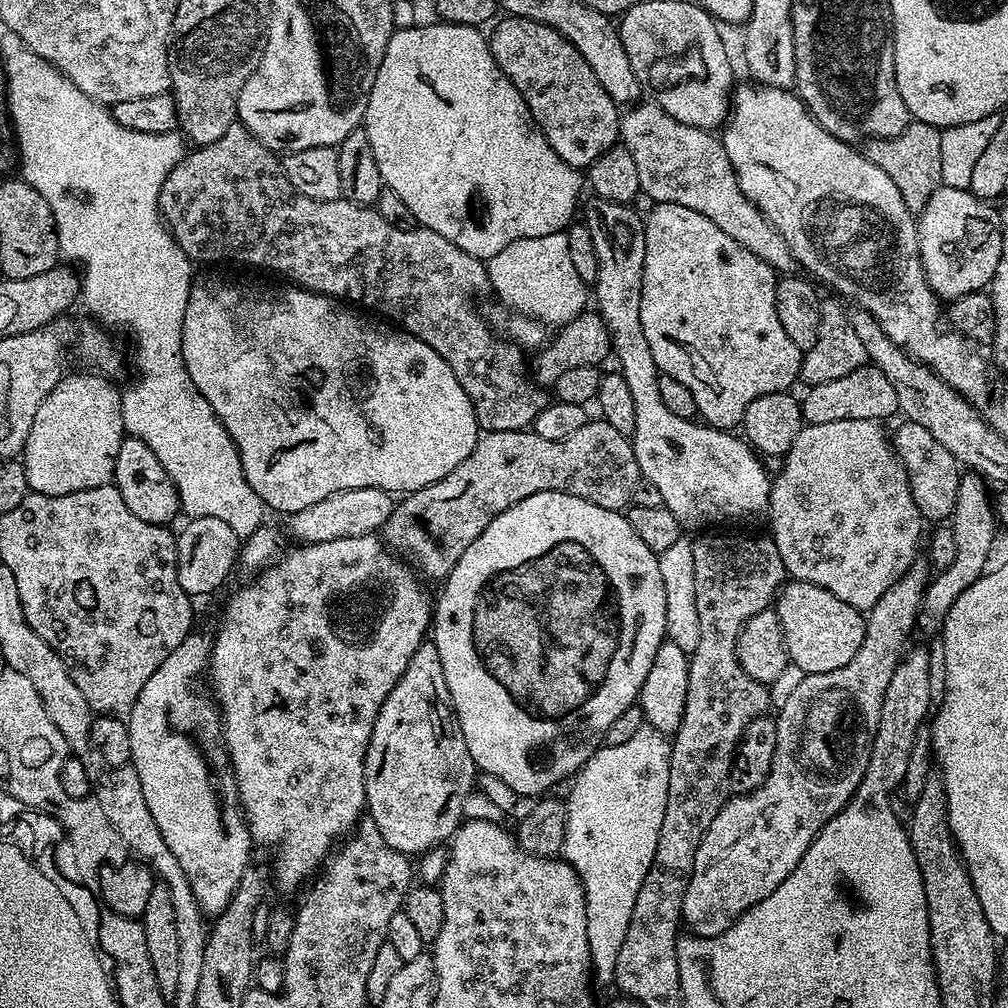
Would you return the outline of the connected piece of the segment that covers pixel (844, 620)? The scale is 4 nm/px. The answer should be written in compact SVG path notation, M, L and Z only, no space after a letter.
M789 579L774 600L774 611L784 635L784 651L801 673L829 672L846 666L864 641L865 613L808 580Z

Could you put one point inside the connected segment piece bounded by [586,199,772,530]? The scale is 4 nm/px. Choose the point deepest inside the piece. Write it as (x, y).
(706, 476)

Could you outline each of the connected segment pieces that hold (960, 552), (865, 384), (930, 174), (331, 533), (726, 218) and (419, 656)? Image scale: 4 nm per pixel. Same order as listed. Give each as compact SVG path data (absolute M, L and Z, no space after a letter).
M967 490L961 491L954 512L955 515L950 520L950 525L952 524L950 544L956 548L954 564L949 569L941 571L936 576L937 580L935 577L924 589L924 603L918 623L928 632L939 633L941 631L944 615L958 598L958 594L962 594L962 590L966 590L966 586L970 586L977 578L984 575L989 567L988 555L992 552L992 543L995 542L996 530L998 531L994 500L993 498L991 500L984 492L975 496L974 493L967 492Z
M857 366L821 384L813 384L802 396L802 416L808 424L822 422L838 422L839 420L875 420L883 421L883 416L897 415L900 403L898 394L894 394L894 386L890 386L890 378L882 374L874 366Z
M909 122L907 126L896 136L872 138L868 141L866 155L882 170L894 186L898 186L898 194L902 194L902 202L914 214L919 214L930 194L942 184L942 142L940 141L941 129L933 124Z
M377 488L342 490L338 494L330 494L330 498L322 498L322 502L314 502L314 506L306 506L306 510L291 513L287 517L288 532L296 539L296 542L304 544L368 536L379 533L383 529L393 507L393 497Z
M654 102L644 103L639 103L629 109L621 119L621 139L625 149L630 151L636 162L641 191L652 196L656 203L682 205L705 214L724 233L730 234L739 244L746 246L757 257L767 261L775 271L782 274L795 273L796 260L789 248L784 245L785 237L779 229L770 227L768 218L741 188L723 141L707 129L686 126L670 118Z
M425 642L414 654L374 722L364 763L364 803L367 815L374 822L386 846L409 858L415 857L415 852L428 852L435 844L443 845L451 841L452 835L465 819L463 804L467 796L474 792L472 783L476 776L476 763L470 758L466 738L452 711L450 690L446 686L446 674L442 674L438 650L435 643Z

